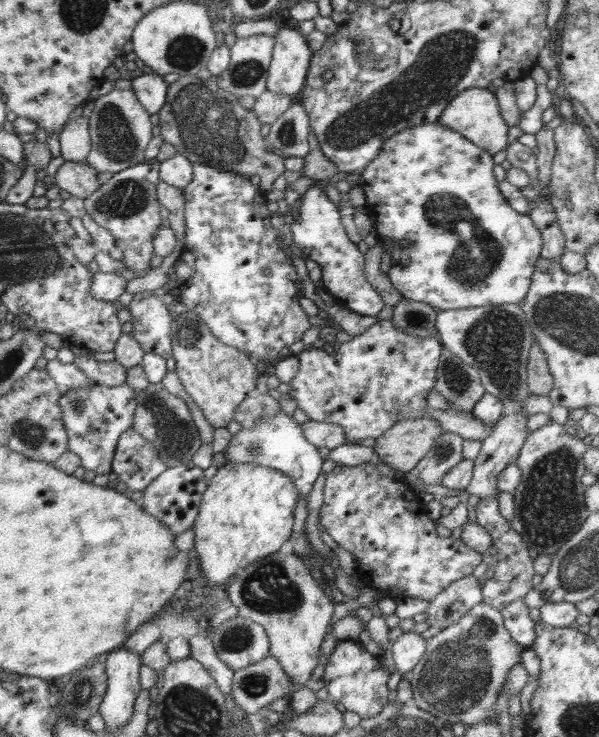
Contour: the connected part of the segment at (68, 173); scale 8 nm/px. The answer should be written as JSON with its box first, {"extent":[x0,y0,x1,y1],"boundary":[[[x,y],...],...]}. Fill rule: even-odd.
{"extent":[54,161,100,199],"boundary":[[[64,161],[55,176],[54,184],[68,191],[73,196],[86,199],[100,188],[98,182],[98,169],[91,167],[86,162]]]}

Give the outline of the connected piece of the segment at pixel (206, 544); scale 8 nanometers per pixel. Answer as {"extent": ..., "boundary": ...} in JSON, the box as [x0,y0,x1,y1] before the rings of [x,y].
{"extent":[193,462,300,592],"boundary":[[[227,462],[218,469],[214,477],[207,481],[199,513],[193,525],[196,534],[194,550],[198,553],[201,574],[208,580],[208,586],[217,592],[223,589],[226,581],[232,580],[238,569],[278,552],[282,544],[290,539],[294,524],[294,510],[300,494],[290,476],[256,464]]]}

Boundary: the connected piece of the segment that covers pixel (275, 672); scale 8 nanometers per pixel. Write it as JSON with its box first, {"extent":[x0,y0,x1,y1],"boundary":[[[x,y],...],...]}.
{"extent":[232,654,292,715],"boundary":[[[268,654],[257,664],[247,667],[245,670],[235,672],[232,680],[232,696],[235,706],[244,710],[248,715],[256,714],[258,710],[268,706],[272,700],[286,698],[292,692],[292,678],[285,674],[276,657]]]}

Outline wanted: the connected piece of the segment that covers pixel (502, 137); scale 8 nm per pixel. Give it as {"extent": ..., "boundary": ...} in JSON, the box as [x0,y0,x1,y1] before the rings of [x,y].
{"extent":[438,88,510,155],"boundary":[[[470,88],[460,92],[444,108],[444,112],[442,112],[438,121],[462,134],[480,148],[486,149],[491,155],[504,150],[510,141],[508,138],[509,125],[500,115],[500,107],[496,96],[489,89]]]}

